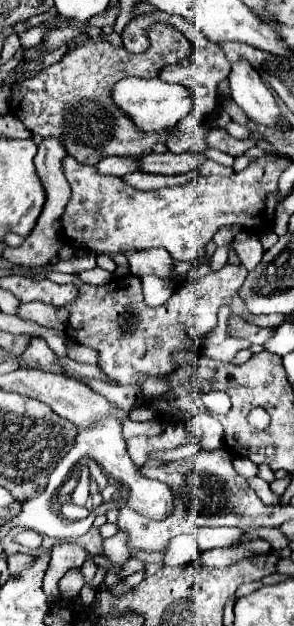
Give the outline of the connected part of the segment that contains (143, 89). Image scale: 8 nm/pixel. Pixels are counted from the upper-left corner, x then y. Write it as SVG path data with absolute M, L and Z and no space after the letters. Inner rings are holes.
M137 77L124 78L118 84L114 84L112 98L134 120L134 124L142 128L142 132L168 130L194 110L194 96L190 96L188 88L182 88L180 84L166 84L158 78L148 80Z

